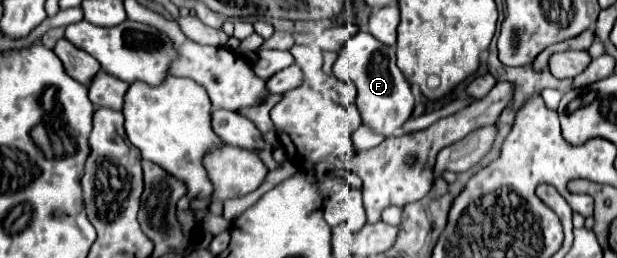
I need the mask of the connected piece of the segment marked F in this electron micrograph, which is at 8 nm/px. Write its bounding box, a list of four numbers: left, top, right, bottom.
[334,31,414,137]

